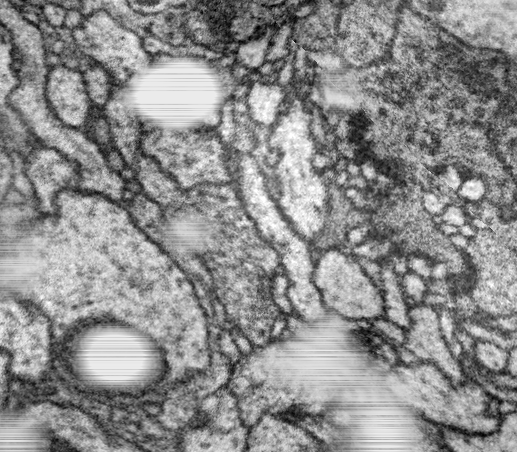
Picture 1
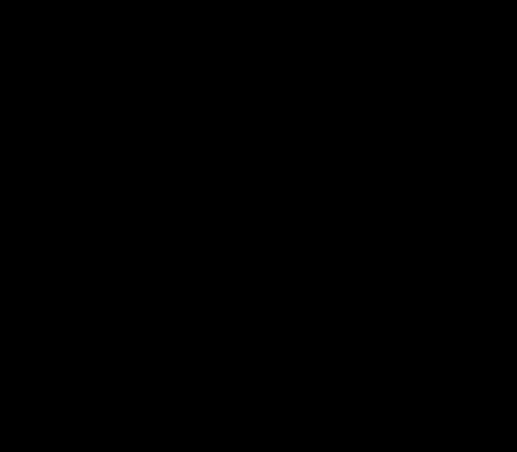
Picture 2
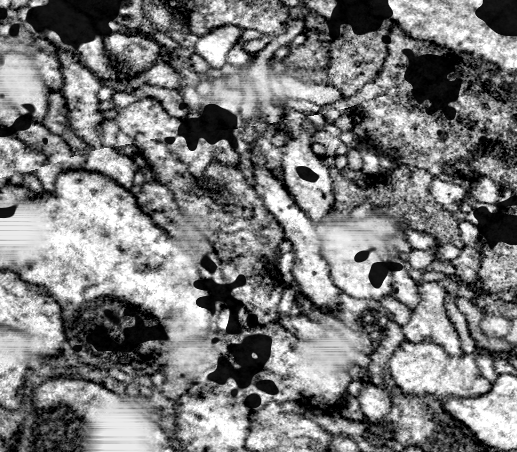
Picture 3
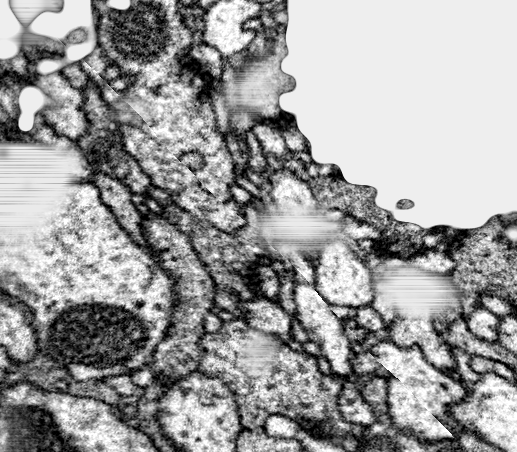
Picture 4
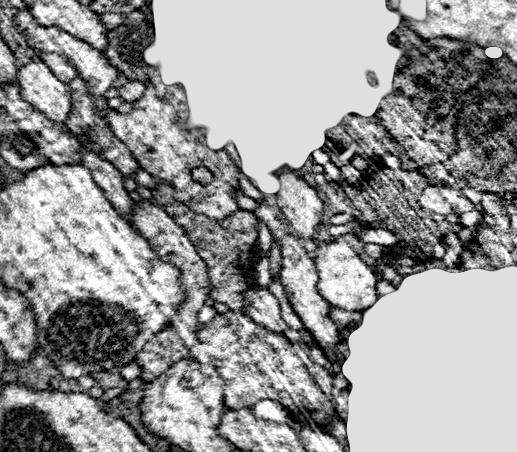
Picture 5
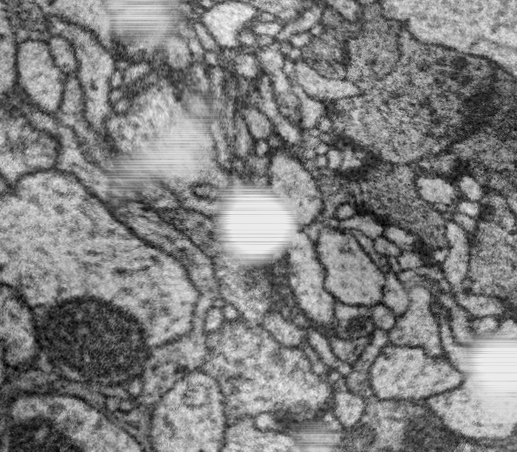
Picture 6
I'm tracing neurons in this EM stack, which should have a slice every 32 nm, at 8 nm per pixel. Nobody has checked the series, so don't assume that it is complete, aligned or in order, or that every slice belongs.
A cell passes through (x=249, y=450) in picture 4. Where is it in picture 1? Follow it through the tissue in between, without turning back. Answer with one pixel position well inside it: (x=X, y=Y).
(x=286, y=444)

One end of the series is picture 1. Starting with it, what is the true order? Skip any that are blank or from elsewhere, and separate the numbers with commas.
1, 3, 6, 5, 4

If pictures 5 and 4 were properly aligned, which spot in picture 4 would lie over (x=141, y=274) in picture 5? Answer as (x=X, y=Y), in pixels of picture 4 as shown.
(x=143, y=279)

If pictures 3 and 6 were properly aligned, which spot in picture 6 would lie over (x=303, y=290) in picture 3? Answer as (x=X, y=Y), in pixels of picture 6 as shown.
(x=296, y=295)

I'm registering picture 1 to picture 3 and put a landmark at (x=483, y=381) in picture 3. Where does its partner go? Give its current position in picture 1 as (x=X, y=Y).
(x=490, y=422)

